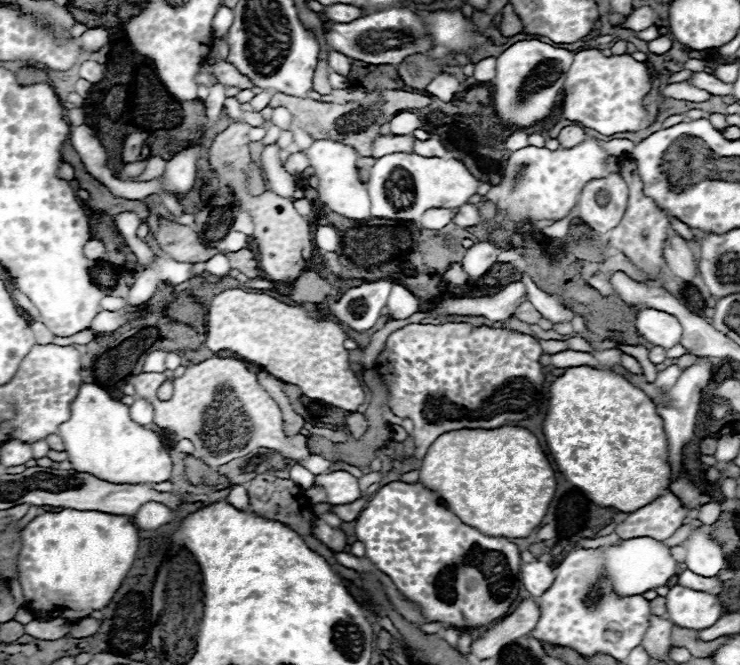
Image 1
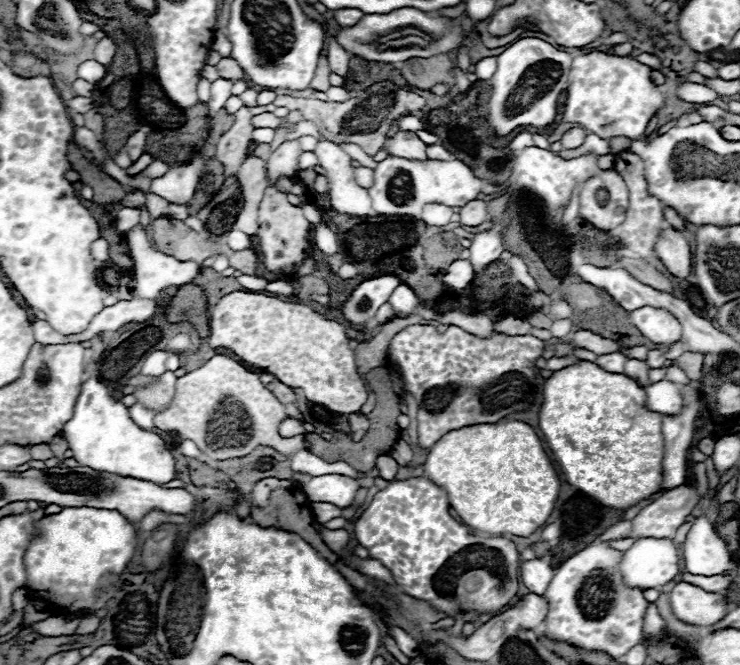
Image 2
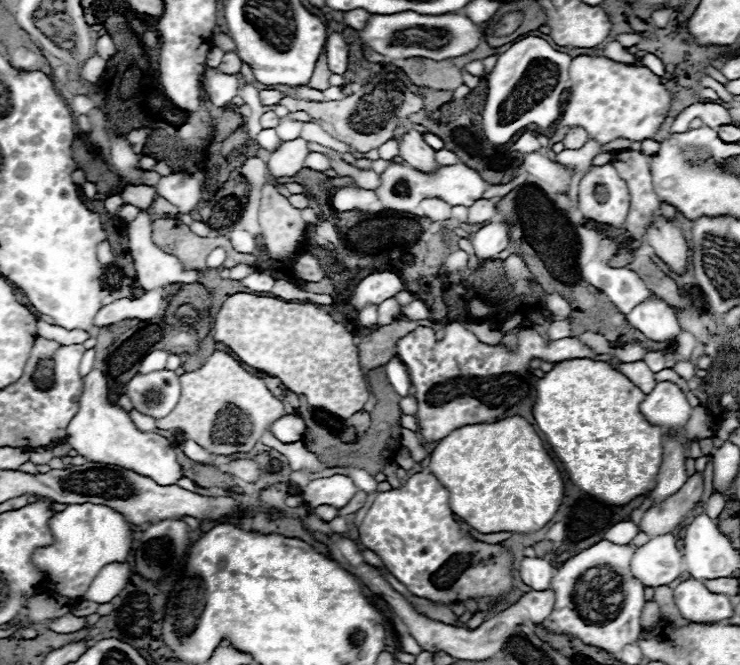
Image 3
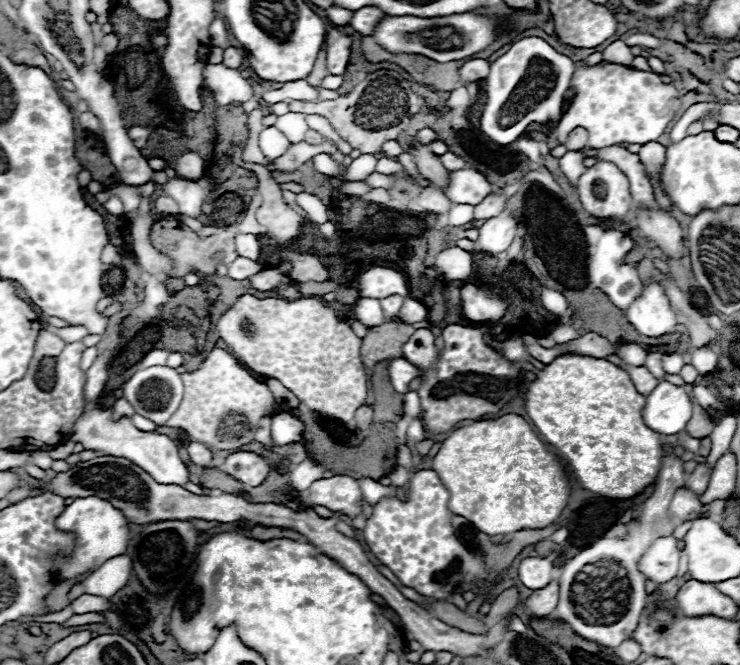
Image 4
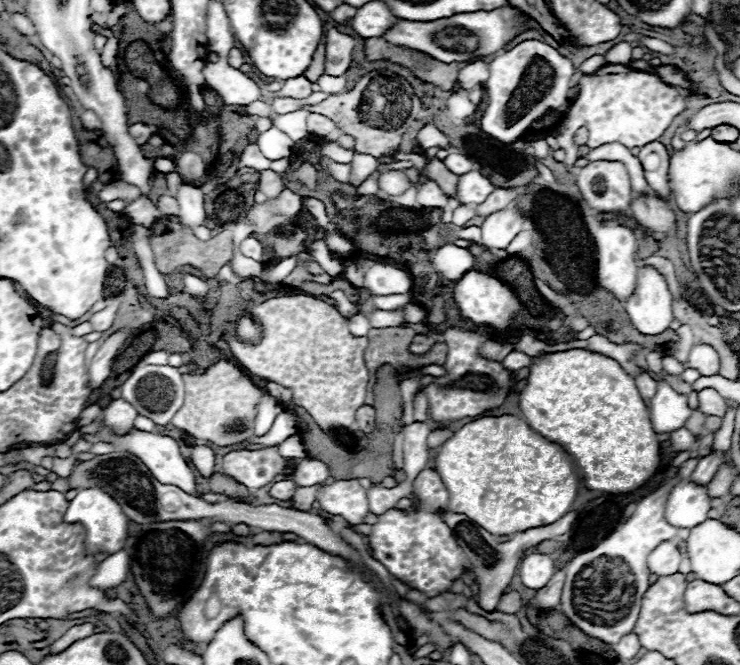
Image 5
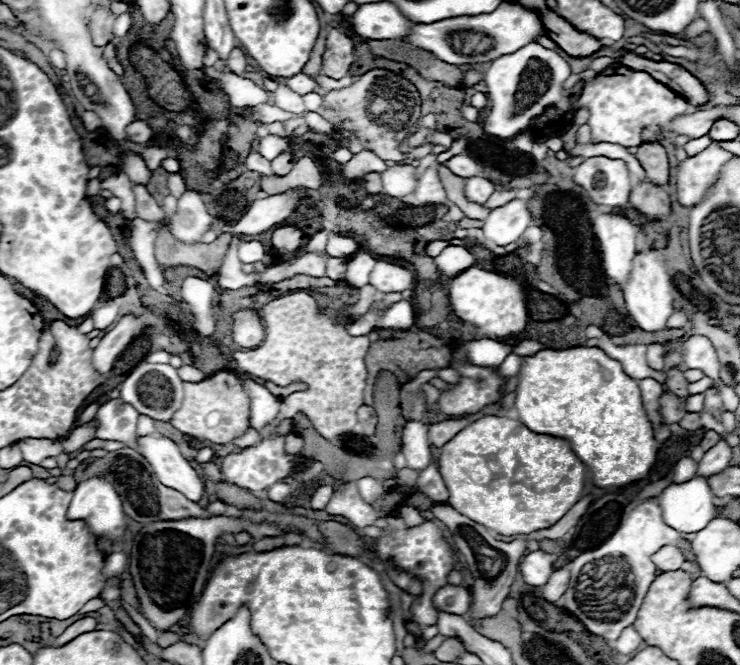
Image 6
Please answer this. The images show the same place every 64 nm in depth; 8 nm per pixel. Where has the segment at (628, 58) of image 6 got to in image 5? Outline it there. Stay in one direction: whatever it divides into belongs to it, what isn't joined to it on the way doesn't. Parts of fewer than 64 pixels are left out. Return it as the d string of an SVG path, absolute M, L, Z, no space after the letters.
M660 66L660 68L652 68L654 74L658 74L666 84L672 84L672 86L682 86L686 90L690 90L690 80L684 78L684 74L672 66Z

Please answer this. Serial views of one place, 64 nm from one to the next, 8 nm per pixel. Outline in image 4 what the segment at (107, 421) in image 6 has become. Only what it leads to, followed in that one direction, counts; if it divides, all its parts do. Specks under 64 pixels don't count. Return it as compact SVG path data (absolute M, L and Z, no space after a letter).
M118 398L114 402L114 418L122 418L122 416L132 416L134 414L134 408L130 406L130 402L126 398Z

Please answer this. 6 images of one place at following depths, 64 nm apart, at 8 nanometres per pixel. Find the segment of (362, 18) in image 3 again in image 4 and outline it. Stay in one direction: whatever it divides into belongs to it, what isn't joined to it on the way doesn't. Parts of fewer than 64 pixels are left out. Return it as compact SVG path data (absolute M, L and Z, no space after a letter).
M366 6L366 8L362 8L362 10L356 10L356 12L354 12L354 16L352 16L352 20L350 20L350 26L352 26L356 32L360 32L360 34L364 34L364 36L368 36L368 34L372 34L374 26L378 24L378 20L380 20L380 18L384 18L384 16L386 16L386 14L384 14L384 12L380 12L378 8Z

